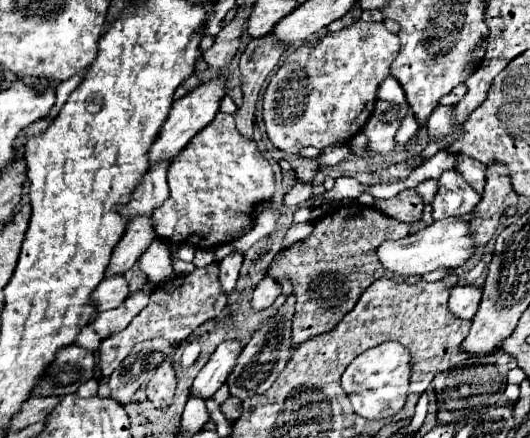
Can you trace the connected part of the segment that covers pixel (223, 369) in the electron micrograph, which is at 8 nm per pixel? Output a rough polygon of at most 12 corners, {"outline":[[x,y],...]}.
{"outline":[[240,339],[220,343],[190,393],[210,399],[232,373]]}

